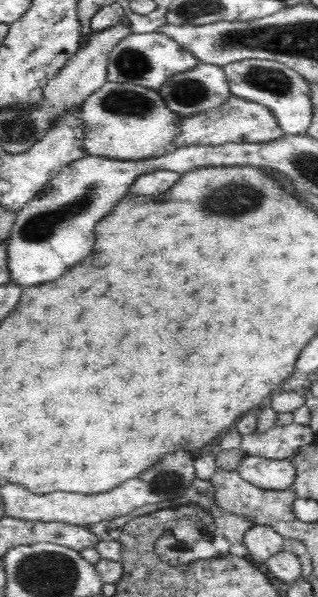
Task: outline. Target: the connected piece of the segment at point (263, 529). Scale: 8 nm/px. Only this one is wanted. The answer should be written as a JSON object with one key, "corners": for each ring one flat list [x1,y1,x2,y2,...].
{"corners":[[255,525,244,535,243,544,248,549,252,561,264,563,270,557,283,551,286,537,276,532,272,526]]}

